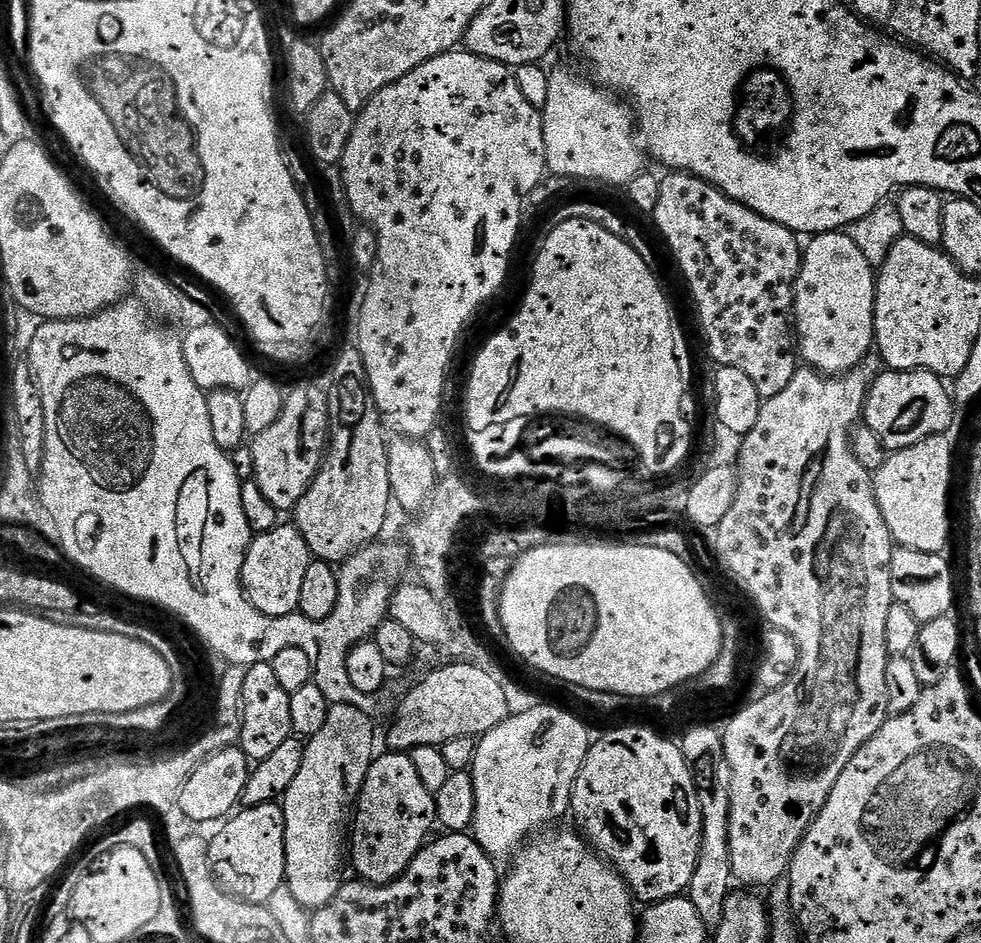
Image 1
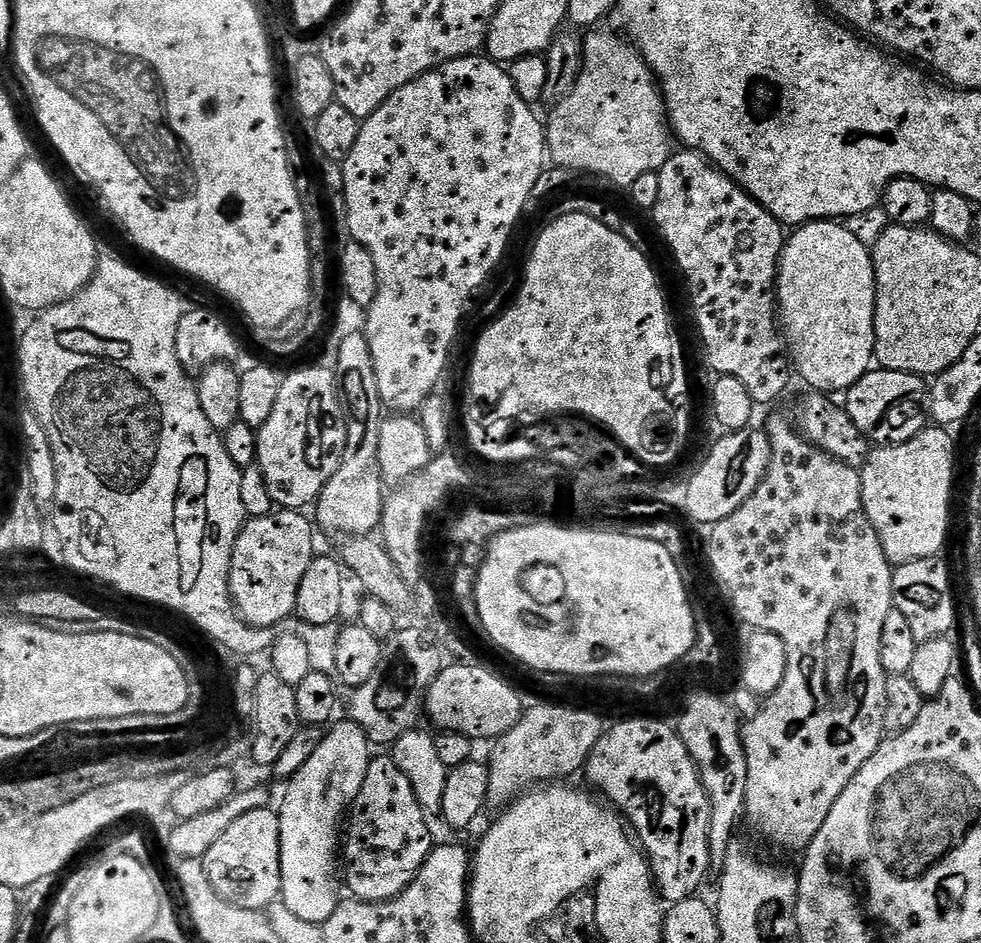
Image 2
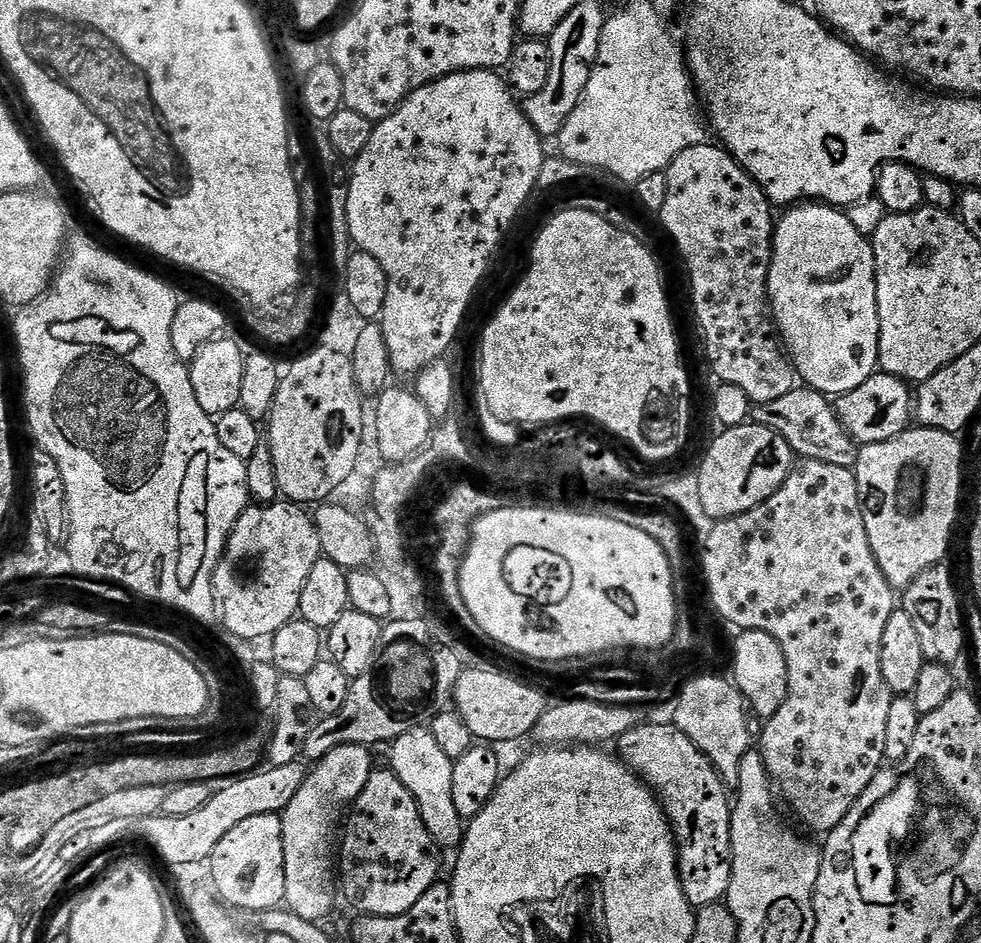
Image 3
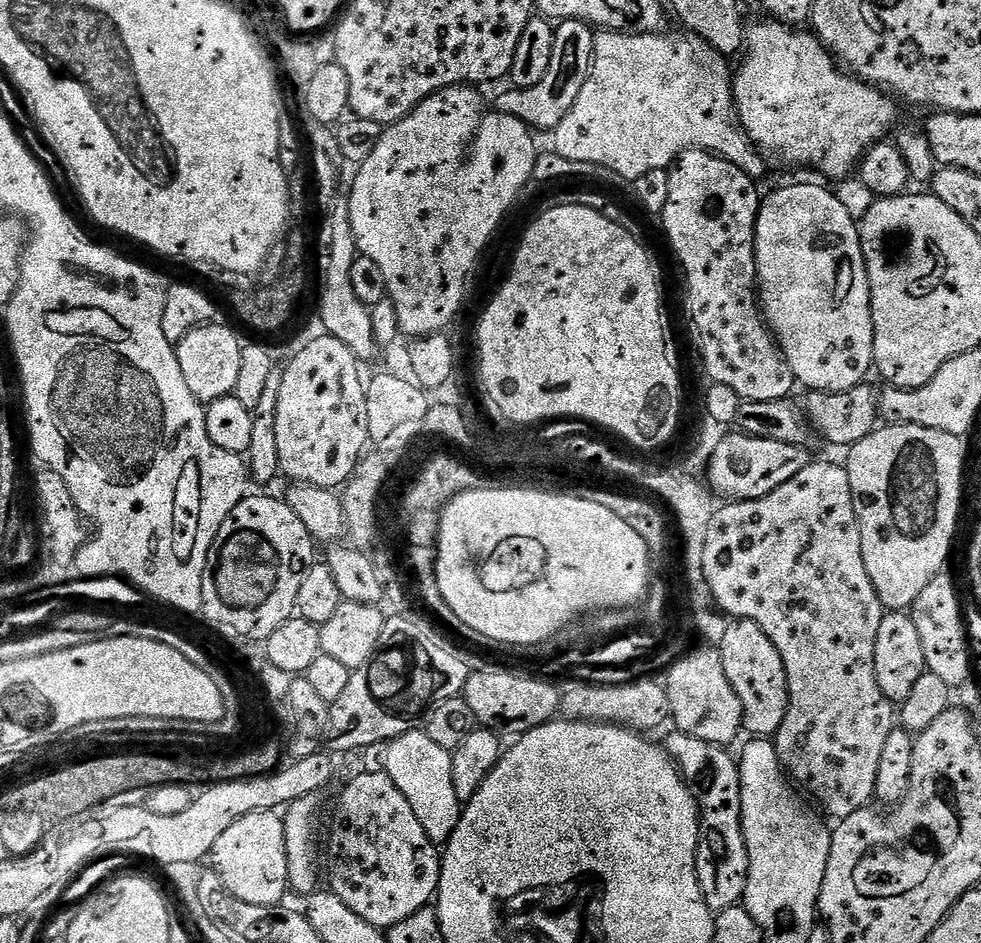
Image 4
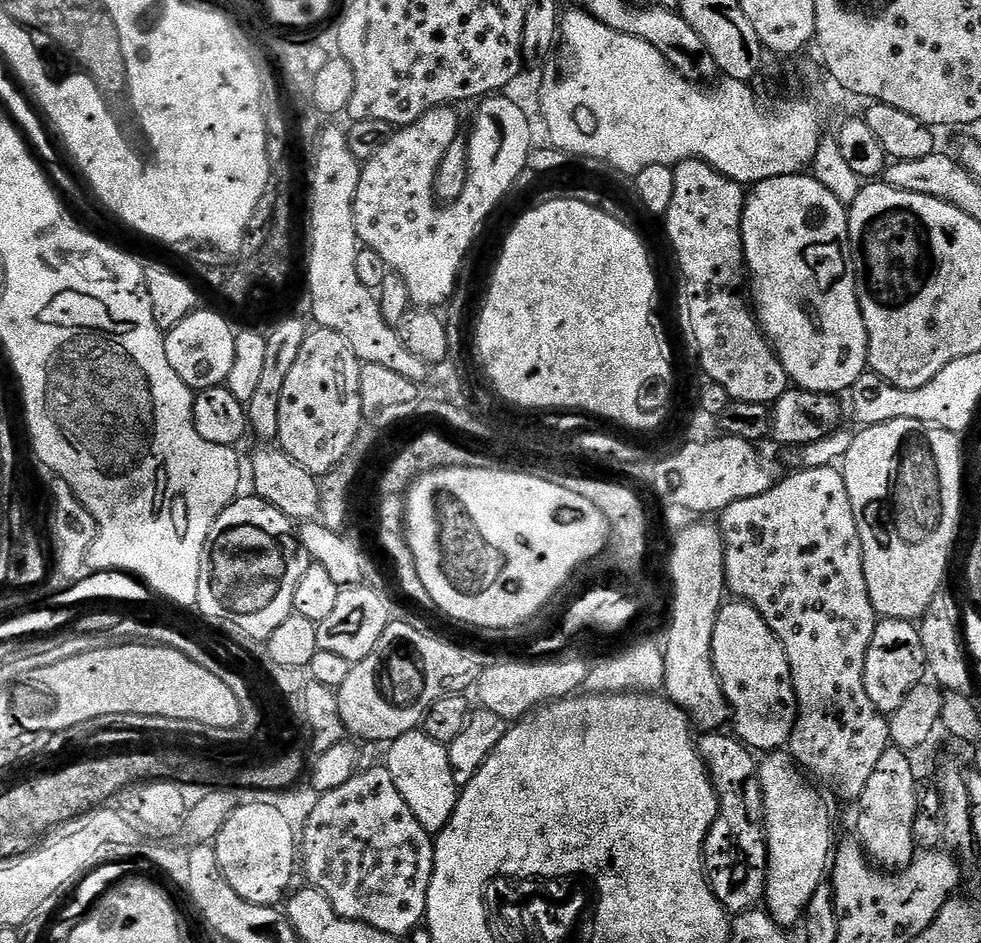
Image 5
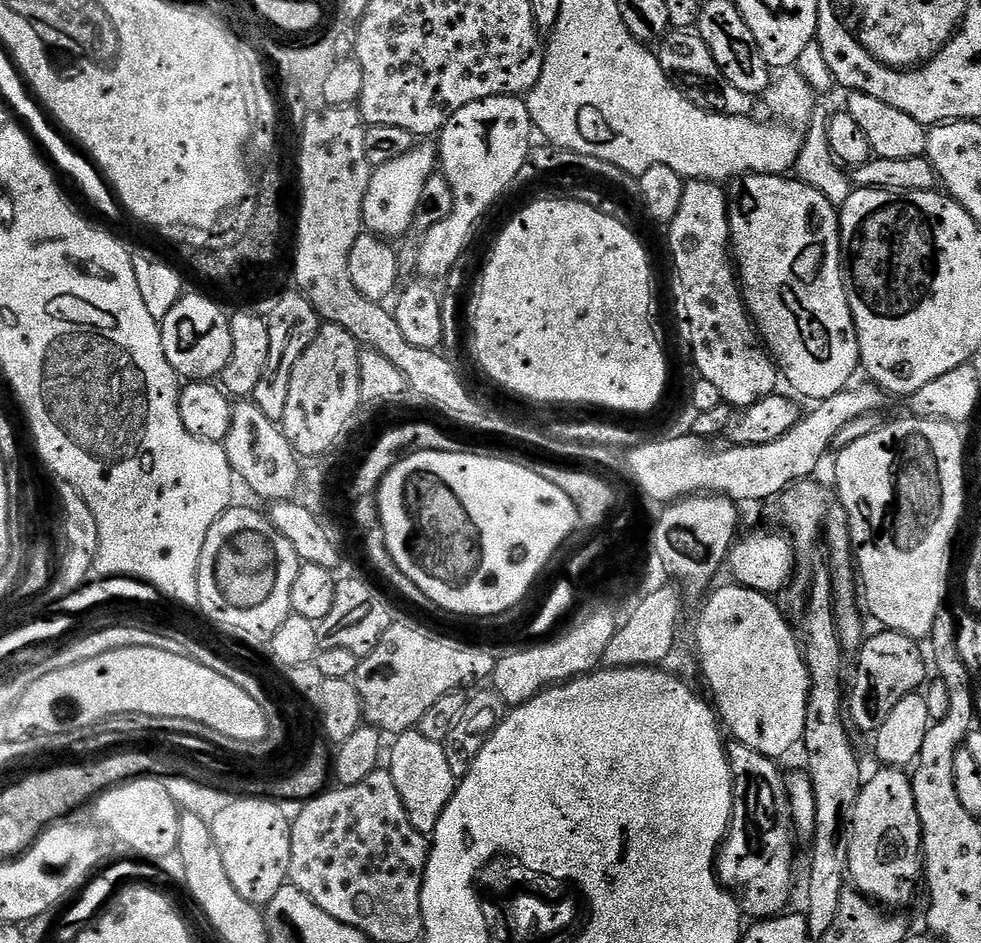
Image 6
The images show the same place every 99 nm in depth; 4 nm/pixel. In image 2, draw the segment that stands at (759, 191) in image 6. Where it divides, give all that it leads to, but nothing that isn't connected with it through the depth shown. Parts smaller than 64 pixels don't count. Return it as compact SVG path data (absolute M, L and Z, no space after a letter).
M813 220L810 224L801 224L796 232L787 237L784 253L780 256L780 275L776 286L778 297L778 316L782 321L782 332L786 337L786 347L790 353L791 363L795 371L809 385L809 389L825 394L831 392L847 393L873 367L876 355L876 331L874 330L874 314L876 313L876 266L869 245L863 244L843 223L832 220Z

